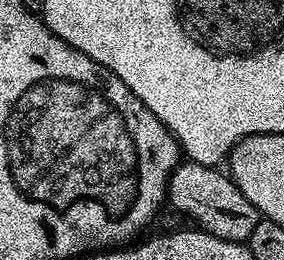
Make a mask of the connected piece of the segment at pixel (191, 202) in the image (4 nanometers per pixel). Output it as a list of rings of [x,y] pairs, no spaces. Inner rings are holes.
[[[187,160],[172,169],[168,178],[166,202],[178,213],[185,214],[192,221],[189,223],[195,224],[207,234],[241,244],[247,243],[250,232],[254,232],[254,224],[258,224],[262,217],[261,207],[246,200],[236,181],[223,169]]]

